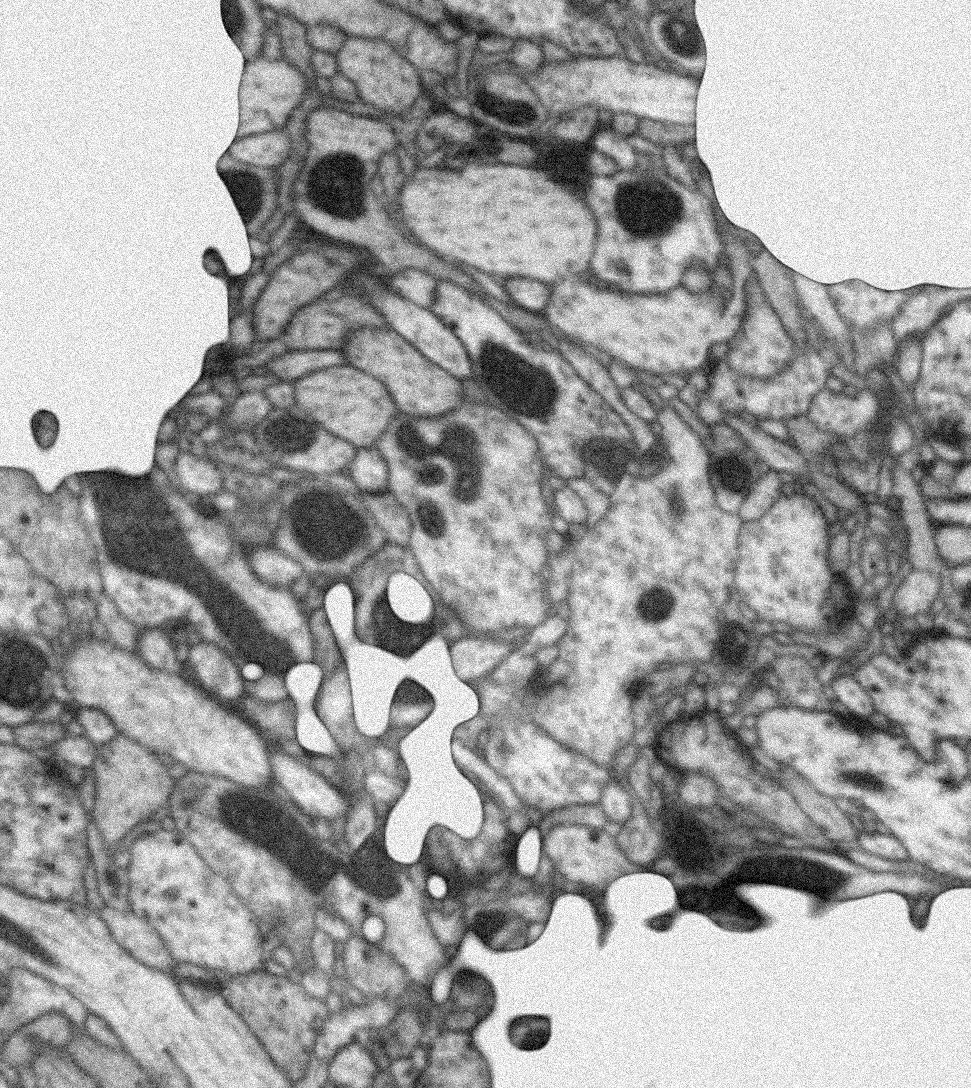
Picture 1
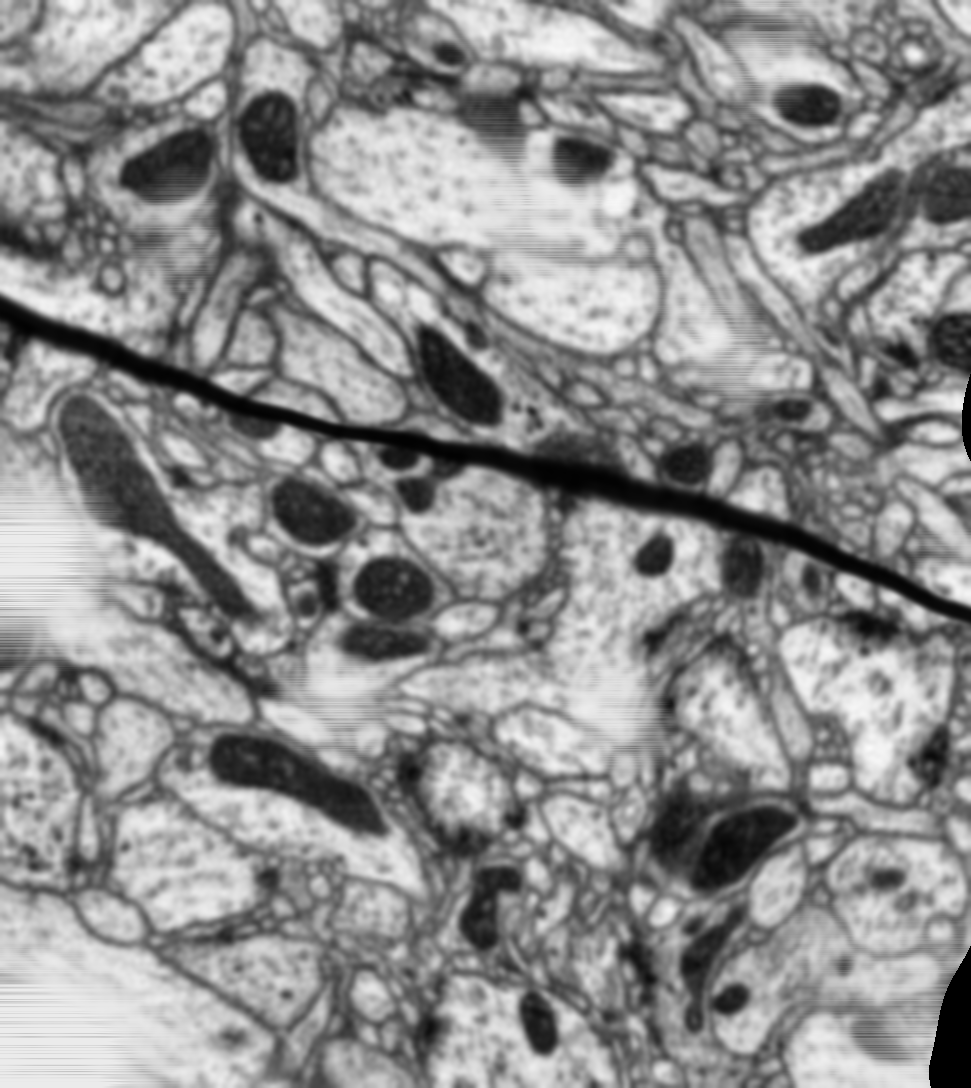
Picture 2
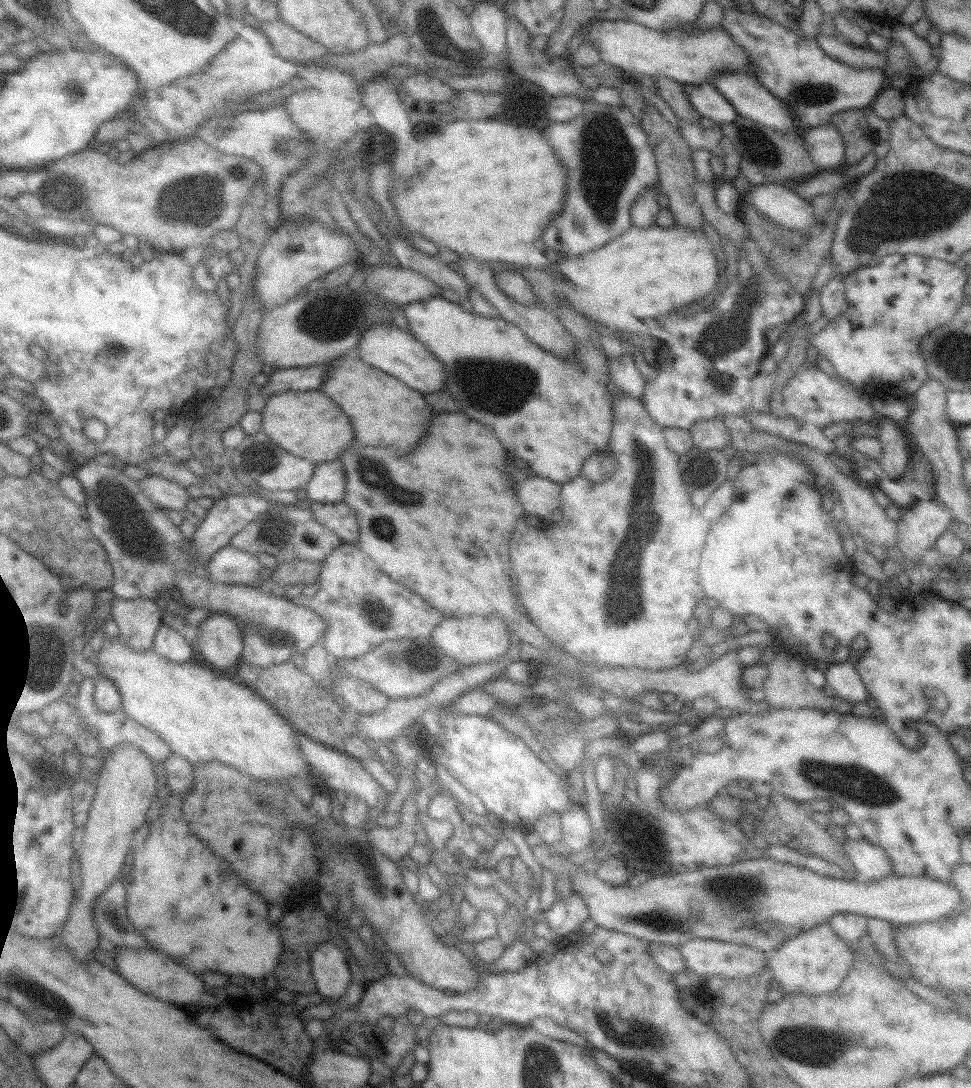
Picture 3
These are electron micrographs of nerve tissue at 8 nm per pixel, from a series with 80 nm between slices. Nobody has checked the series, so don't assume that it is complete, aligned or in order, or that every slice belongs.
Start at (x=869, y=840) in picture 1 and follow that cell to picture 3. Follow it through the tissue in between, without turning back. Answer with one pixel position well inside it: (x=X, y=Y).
(x=870, y=864)

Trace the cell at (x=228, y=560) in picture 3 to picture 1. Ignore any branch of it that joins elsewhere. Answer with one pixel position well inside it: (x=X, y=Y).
(x=270, y=563)

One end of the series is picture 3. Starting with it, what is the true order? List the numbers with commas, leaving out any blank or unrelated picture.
3, 1, 2

